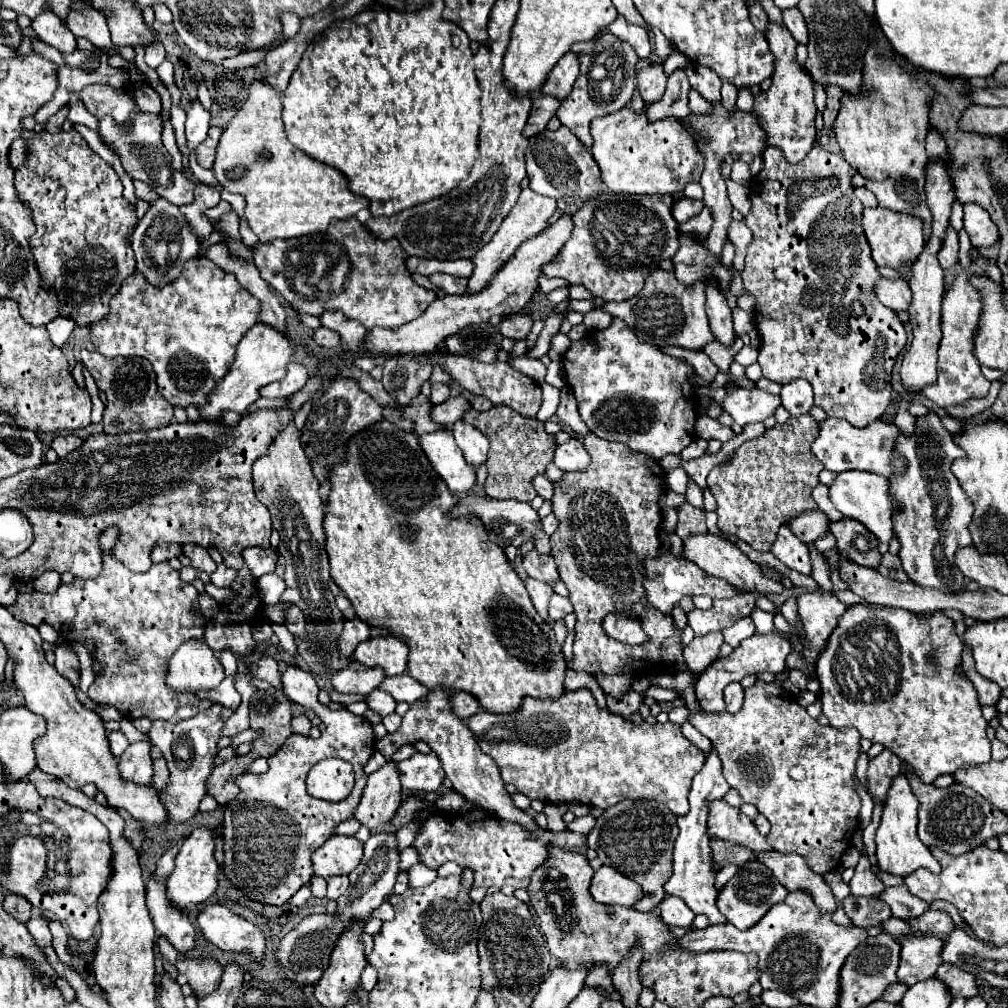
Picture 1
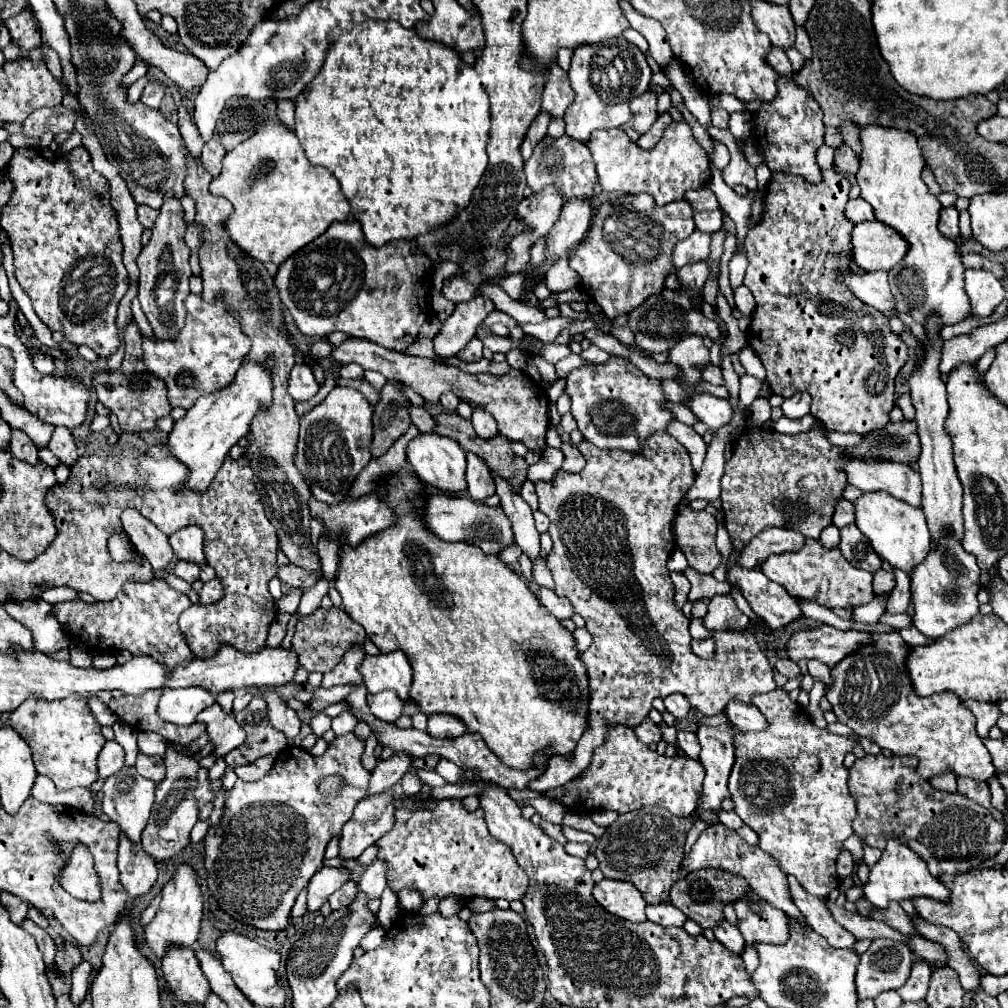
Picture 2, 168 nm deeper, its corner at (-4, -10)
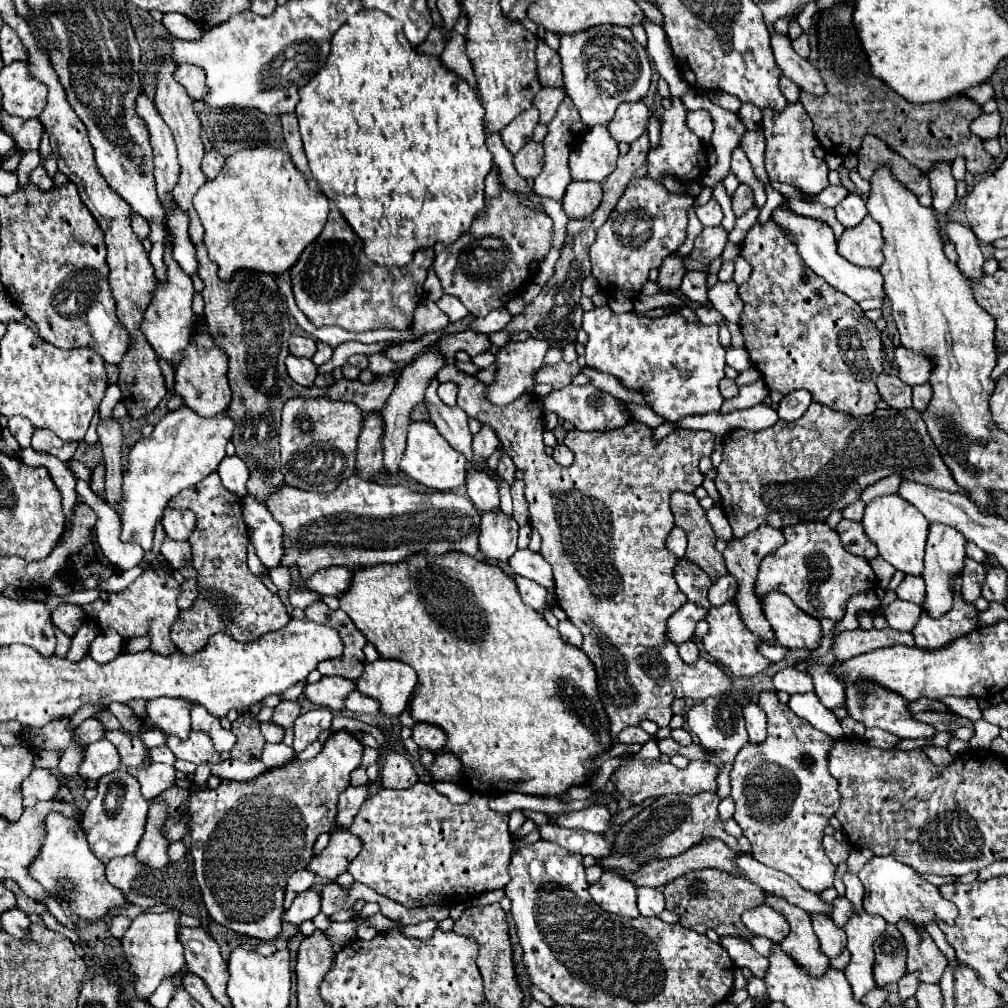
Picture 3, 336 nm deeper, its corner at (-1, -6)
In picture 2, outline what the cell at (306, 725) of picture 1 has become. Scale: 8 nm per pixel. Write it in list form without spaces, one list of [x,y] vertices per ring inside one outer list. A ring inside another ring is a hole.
[[[263,690],[263,698],[269,706],[269,720],[271,720],[271,726],[277,728],[279,732],[283,732],[289,740],[297,738],[299,734],[299,728],[301,728],[301,722],[297,718],[297,712],[291,710],[283,700],[281,696],[273,690]]]

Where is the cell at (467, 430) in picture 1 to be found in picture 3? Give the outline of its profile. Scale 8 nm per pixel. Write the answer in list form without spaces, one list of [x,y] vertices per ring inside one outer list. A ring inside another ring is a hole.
[[[468,470],[466,474],[466,494],[480,512],[498,508],[498,486],[486,476],[486,472]]]

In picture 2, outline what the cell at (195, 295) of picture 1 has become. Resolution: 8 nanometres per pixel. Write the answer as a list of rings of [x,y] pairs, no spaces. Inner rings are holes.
[[[189,294],[185,300],[187,322],[175,340],[147,340],[143,338],[143,362],[147,370],[155,372],[169,390],[173,406],[189,410],[201,394],[227,388],[239,370],[243,356],[251,348],[251,340],[241,332],[239,322],[225,310],[221,300],[203,302],[201,296]]]

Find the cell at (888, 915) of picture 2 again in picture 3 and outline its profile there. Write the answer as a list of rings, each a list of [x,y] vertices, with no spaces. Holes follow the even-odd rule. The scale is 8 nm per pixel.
[[[908,920],[896,922],[896,928],[904,936],[908,950],[908,972],[920,972],[920,982],[940,982],[944,968],[948,966],[946,956],[938,950],[930,934]]]

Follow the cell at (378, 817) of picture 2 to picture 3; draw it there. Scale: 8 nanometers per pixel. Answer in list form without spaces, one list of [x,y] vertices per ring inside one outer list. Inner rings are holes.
[[[336,828],[330,834],[330,844],[312,858],[312,864],[308,866],[312,872],[324,878],[338,878],[348,870],[348,864],[358,856],[362,850],[362,840],[354,836],[348,828]]]

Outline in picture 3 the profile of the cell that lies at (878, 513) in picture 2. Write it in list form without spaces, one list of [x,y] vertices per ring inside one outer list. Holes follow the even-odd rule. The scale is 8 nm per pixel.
[[[882,496],[866,504],[864,516],[862,516],[862,526],[868,536],[868,540],[878,548],[880,556],[890,562],[896,570],[910,574],[910,576],[920,576],[924,570],[924,546],[926,546],[926,536],[928,536],[928,520],[924,518],[922,512],[912,508],[906,500],[900,500],[900,496]]]

